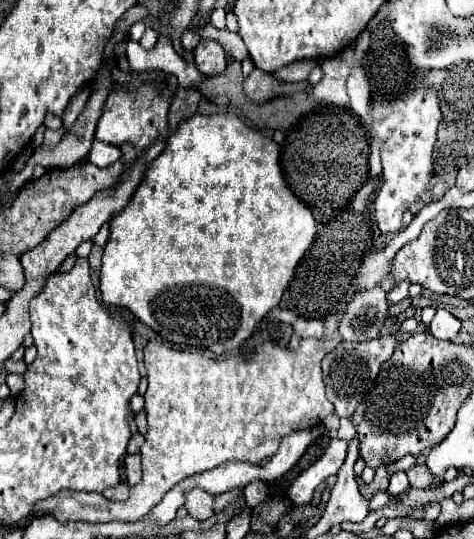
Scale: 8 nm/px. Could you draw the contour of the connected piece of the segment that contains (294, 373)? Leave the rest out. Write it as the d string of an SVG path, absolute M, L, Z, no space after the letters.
M339 332L329 336L325 342L317 338L305 338L295 350L279 348L273 342L263 342L255 348L251 356L223 356L207 358L203 354L191 354L185 350L173 350L163 342L151 340L145 354L145 368L149 388L145 392L145 412L149 430L145 444L141 446L143 460L143 480L131 488L129 500L115 504L103 498L103 494L89 492L71 492L63 490L57 496L51 496L37 504L37 514L51 514L61 522L81 520L81 522L137 522L151 512L155 504L179 482L185 478L213 470L229 460L243 460L251 464L261 464L265 458L271 458L283 436L293 430L313 428L321 424L329 414L333 414L333 404L325 396L325 384L321 376L321 362L343 338Z

